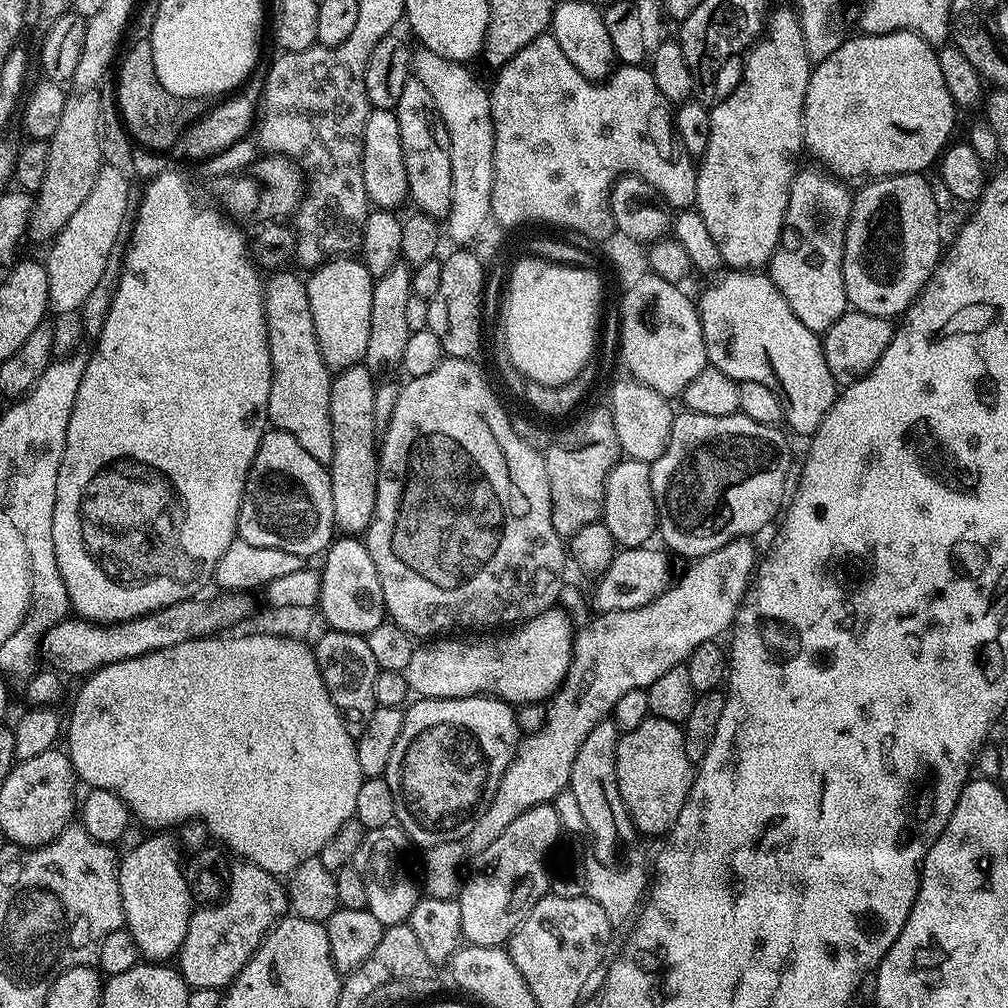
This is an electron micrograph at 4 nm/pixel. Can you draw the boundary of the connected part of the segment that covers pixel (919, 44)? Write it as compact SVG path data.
M887 32L881 36L856 34L853 40L845 39L824 60L819 61L812 69L812 77L806 86L804 95L804 143L807 151L813 152L821 160L823 167L844 182L852 180L873 181L885 176L901 176L911 172L923 173L939 161L943 151L953 139L952 127L956 124L958 109L950 98L950 90L946 90L946 82L942 78L942 66L938 66L938 52L928 41L913 32Z

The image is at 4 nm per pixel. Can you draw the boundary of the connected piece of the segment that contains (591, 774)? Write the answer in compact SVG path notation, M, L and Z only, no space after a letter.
M611 718L594 726L594 730L586 734L586 742L582 742L574 758L574 766L568 779L570 789L578 800L587 833L592 834L597 846L604 852L614 851L619 846L624 832L633 831L632 819L618 794L616 781L616 747L621 735L620 729L616 727L616 721Z

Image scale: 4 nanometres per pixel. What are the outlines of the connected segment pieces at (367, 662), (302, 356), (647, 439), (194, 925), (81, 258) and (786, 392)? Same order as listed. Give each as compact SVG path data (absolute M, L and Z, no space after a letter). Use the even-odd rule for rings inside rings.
M326 630L322 638L314 642L314 651L322 682L326 682L326 690L334 706L340 711L344 725L353 734L366 730L366 722L370 722L370 717L378 707L374 690L375 679L380 673L380 667L378 662L374 662L374 654L370 651L367 639L353 632Z
M280 270L264 289L264 313L268 323L268 345L272 363L268 418L273 429L288 432L314 458L331 465L334 454L334 430L330 422L330 386L333 373L322 358L310 314L308 286L289 270Z
M625 378L613 386L610 411L614 430L618 434L620 451L625 457L651 462L664 453L672 433L674 415L674 409L668 404L671 404L669 397L646 386L641 380Z
M233 863L223 897L197 907L190 918L186 938L178 953L178 971L189 989L227 989L256 953L256 947L288 911L288 893L277 877L257 864Z
M107 166L101 167L98 178L94 182L94 190L90 190L86 202L82 202L82 206L78 206L78 210L71 216L70 222L66 222L66 226L62 226L62 230L47 249L47 252L49 251L48 260L46 259L48 303L53 313L79 313L84 307L86 298L90 298L90 294L94 291L94 286L98 286L98 282L102 282L102 274L106 274L106 270L110 267L111 260L108 259L111 258L112 251L115 250L116 243L120 240L120 231L123 228L125 231L126 221L130 216L130 208L128 212L128 184L130 184L129 177L123 176L118 170Z
M728 270L725 273L717 284L710 285L701 294L700 300L698 296L708 364L738 382L745 380L768 384L782 402L787 427L792 427L800 436L811 437L818 430L822 418L826 418L838 395L836 379L830 374L830 366L826 366L821 337L798 322L794 310L790 310L771 275L760 270Z

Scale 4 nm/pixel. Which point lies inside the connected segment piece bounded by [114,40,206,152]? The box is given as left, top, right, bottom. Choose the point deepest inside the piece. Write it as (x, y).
(154, 118)

